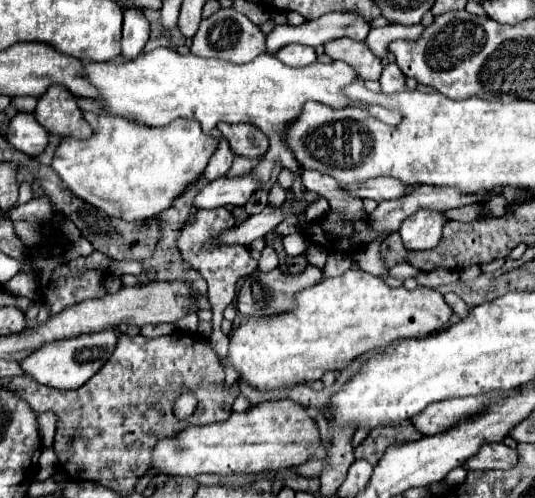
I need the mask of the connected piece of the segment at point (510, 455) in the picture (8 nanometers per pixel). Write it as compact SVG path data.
M503 441L483 443L471 459L467 459L461 467L465 471L487 471L487 469L511 469L517 463L517 451L507 447Z

